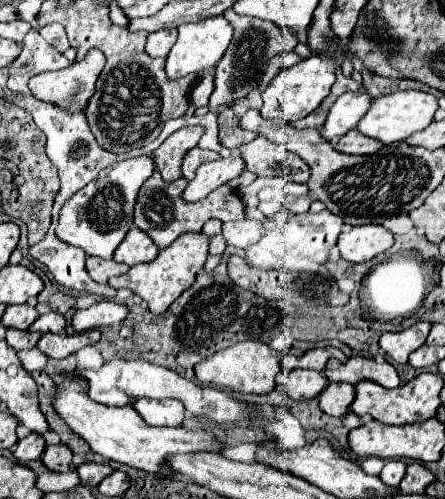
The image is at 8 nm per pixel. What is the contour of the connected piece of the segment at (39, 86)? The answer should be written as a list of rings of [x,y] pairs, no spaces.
[[[90,49],[86,53],[86,57],[78,63],[72,63],[70,67],[66,69],[58,69],[58,71],[44,71],[44,73],[38,73],[34,79],[30,79],[30,91],[34,93],[34,97],[42,99],[42,101],[54,101],[54,103],[60,103],[64,109],[70,109],[70,111],[78,111],[78,109],[86,109],[88,105],[88,99],[94,95],[94,89],[96,89],[96,81],[100,77],[100,71],[104,69],[104,63],[106,63],[106,55],[100,51],[100,49]]]

